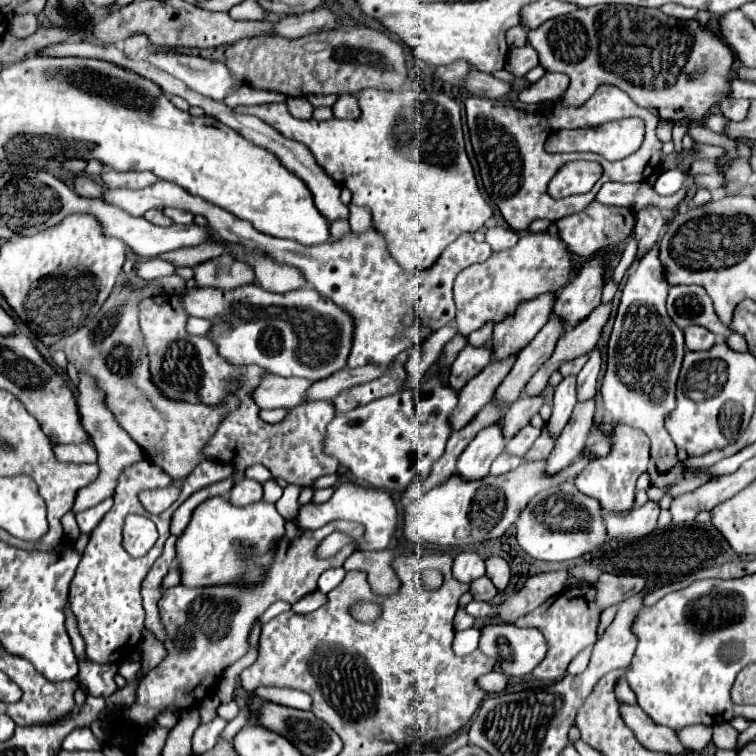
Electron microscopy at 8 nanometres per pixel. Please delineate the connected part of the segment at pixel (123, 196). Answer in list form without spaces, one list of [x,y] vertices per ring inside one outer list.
[[[76,178],[74,190],[86,198],[108,200],[108,204],[124,208],[132,216],[142,216],[148,210],[144,218],[156,226],[172,226],[172,220],[168,220],[168,216],[164,216],[162,210],[150,210],[150,208],[176,206],[192,214],[202,214],[208,220],[208,226],[224,242],[240,244],[248,250],[262,252],[278,264],[296,266],[296,270],[302,272],[304,280],[316,292],[320,292],[324,298],[332,300],[336,306],[340,306],[352,316],[354,336],[352,336],[352,350],[346,364],[348,368],[358,368],[364,364],[388,364],[400,352],[421,344],[432,332],[452,322],[456,316],[456,308],[452,300],[452,286],[454,286],[456,274],[492,256],[492,248],[486,242],[480,244],[474,240],[472,234],[464,234],[456,238],[440,254],[440,260],[436,260],[432,268],[424,272],[404,272],[404,268],[400,268],[400,264],[396,264],[396,260],[388,256],[388,248],[384,244],[382,232],[376,232],[374,228],[366,232],[348,232],[344,234],[344,238],[336,242],[324,242],[320,246],[302,246],[302,244],[296,244],[294,240],[262,234],[252,224],[238,220],[224,208],[210,204],[204,198],[186,192],[178,184],[164,182],[164,180],[158,180],[154,186],[148,186],[142,190],[128,190],[128,188],[108,190],[88,178]]]

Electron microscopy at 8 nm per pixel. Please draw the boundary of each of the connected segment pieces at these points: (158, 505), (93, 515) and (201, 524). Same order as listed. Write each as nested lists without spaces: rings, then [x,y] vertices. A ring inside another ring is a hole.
[[[172,484],[168,486],[166,490],[154,490],[154,492],[142,492],[140,494],[140,500],[144,504],[144,508],[150,512],[150,514],[158,514],[162,510],[166,510],[176,498],[178,498],[178,484]]]
[[[112,498],[96,504],[94,508],[88,508],[84,512],[78,512],[76,514],[76,522],[78,522],[78,528],[82,534],[90,534],[94,530],[94,526],[102,520],[102,516],[112,508]]]
[[[214,496],[202,502],[178,538],[178,566],[182,570],[182,584],[210,586],[210,584],[254,584],[270,566],[274,548],[284,536],[284,518],[270,502],[254,502],[248,506],[234,506],[226,496]]]

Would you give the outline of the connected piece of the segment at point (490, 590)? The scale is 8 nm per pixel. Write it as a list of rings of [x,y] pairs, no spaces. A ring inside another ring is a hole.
[[[482,576],[480,580],[474,580],[470,584],[470,594],[474,596],[474,600],[486,600],[488,602],[498,594],[498,590],[492,584],[492,580],[488,580],[488,576]]]

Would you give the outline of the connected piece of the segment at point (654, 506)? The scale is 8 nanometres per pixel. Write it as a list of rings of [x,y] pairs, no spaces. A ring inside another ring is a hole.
[[[648,500],[644,506],[634,508],[626,514],[604,512],[604,524],[612,538],[636,540],[650,534],[656,528],[660,506],[654,500]]]

